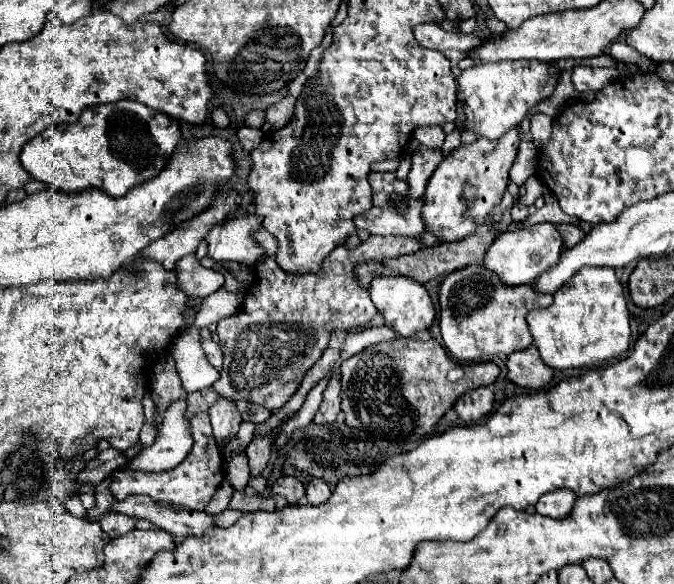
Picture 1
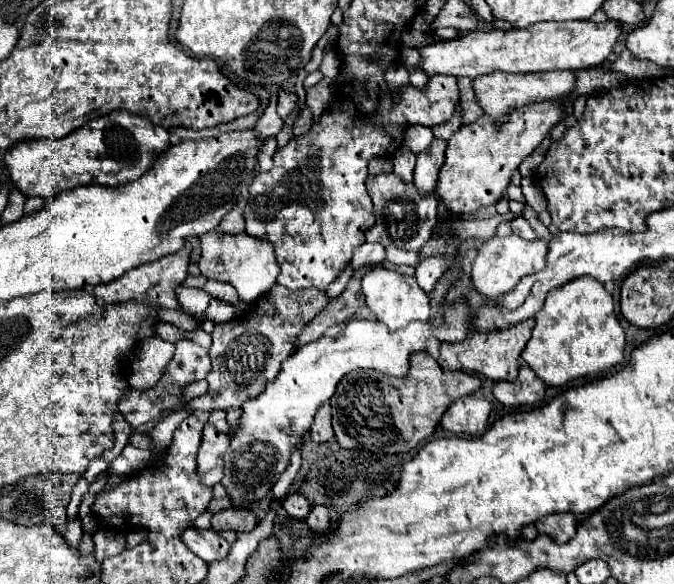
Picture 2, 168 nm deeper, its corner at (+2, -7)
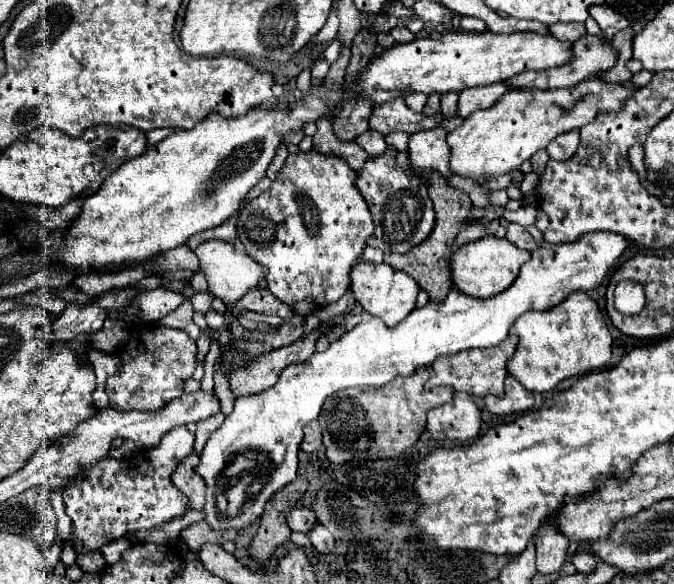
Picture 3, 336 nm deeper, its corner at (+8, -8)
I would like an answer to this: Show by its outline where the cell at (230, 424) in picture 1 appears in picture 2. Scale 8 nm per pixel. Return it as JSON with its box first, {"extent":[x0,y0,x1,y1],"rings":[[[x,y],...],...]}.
{"extent":[198,424,228,488],"rings":[[[212,424],[204,426],[202,444],[198,448],[198,478],[204,486],[212,488],[222,480],[222,452],[228,448],[228,434],[220,434]]]}

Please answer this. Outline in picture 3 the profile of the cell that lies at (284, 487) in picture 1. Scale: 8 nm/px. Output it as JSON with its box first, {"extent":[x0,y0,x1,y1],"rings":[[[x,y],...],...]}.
{"extent":[288,507,314,533],"rings":[[[294,507],[292,513],[288,513],[288,525],[292,531],[308,533],[314,527],[314,511],[308,507]]]}

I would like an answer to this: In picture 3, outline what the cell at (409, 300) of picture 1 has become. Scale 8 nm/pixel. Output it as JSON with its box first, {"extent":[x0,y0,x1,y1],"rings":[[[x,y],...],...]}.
{"extent":[350,261,420,325],"rings":[[[360,261],[350,271],[350,281],[352,281],[352,293],[356,301],[364,307],[364,311],[368,311],[374,317],[380,317],[386,325],[398,325],[404,317],[408,317],[408,313],[416,309],[416,295],[420,291],[420,285],[416,285],[416,281],[412,281],[412,277],[408,277],[406,273],[396,271],[386,263],[372,265]]]}

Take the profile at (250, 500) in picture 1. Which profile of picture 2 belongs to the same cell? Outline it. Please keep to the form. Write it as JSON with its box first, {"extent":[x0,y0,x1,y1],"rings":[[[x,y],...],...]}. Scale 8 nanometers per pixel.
{"extent":[210,508,256,532],"rings":[[[226,508],[226,510],[218,512],[218,514],[214,514],[210,522],[212,522],[214,532],[226,532],[226,530],[250,532],[256,526],[256,516],[250,510]]]}

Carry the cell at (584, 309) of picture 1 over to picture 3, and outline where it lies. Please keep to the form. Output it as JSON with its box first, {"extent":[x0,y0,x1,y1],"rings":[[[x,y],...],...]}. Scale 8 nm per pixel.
{"extent":[508,293,612,391],"rings":[[[572,293],[556,309],[522,313],[512,325],[510,335],[518,335],[520,343],[508,361],[508,373],[530,391],[552,391],[566,377],[606,367],[612,357],[612,335],[598,303],[588,293]]]}

